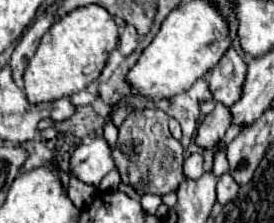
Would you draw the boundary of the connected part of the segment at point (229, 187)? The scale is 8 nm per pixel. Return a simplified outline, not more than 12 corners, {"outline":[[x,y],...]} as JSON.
{"outline":[[229,173],[219,178],[217,202],[222,205],[234,199],[238,185]]}

